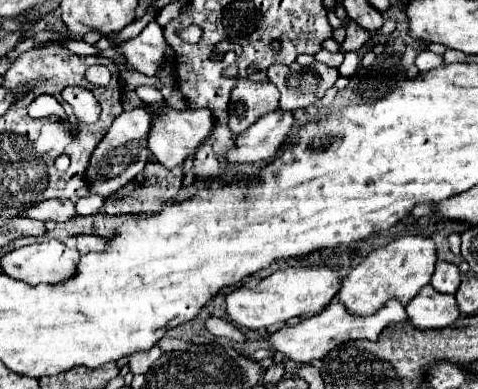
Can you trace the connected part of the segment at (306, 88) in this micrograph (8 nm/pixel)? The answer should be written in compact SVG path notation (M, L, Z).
M310 63L310 65L272 65L268 67L268 79L280 91L280 109L294 111L314 101L322 99L326 89L330 89L336 79L340 77L338 69L328 67L324 63Z

